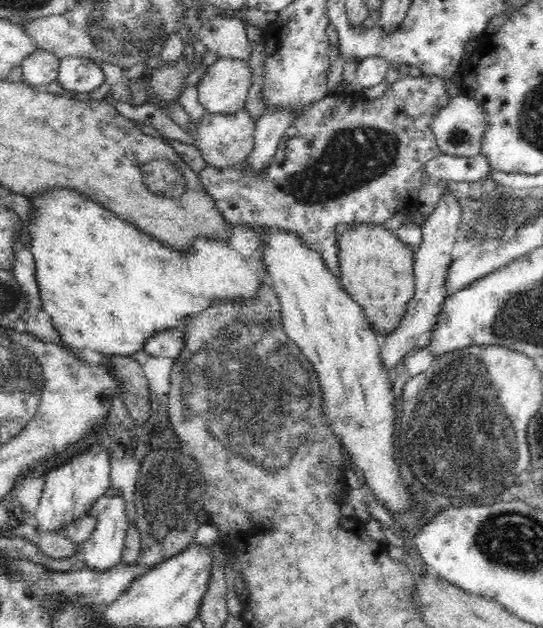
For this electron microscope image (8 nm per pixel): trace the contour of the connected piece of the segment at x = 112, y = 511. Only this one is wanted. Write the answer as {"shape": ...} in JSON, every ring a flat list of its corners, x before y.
{"shape":[[114,492,109,504,97,516,97,528,81,544,80,558,87,568,103,572,122,562,128,528,125,496]]}

